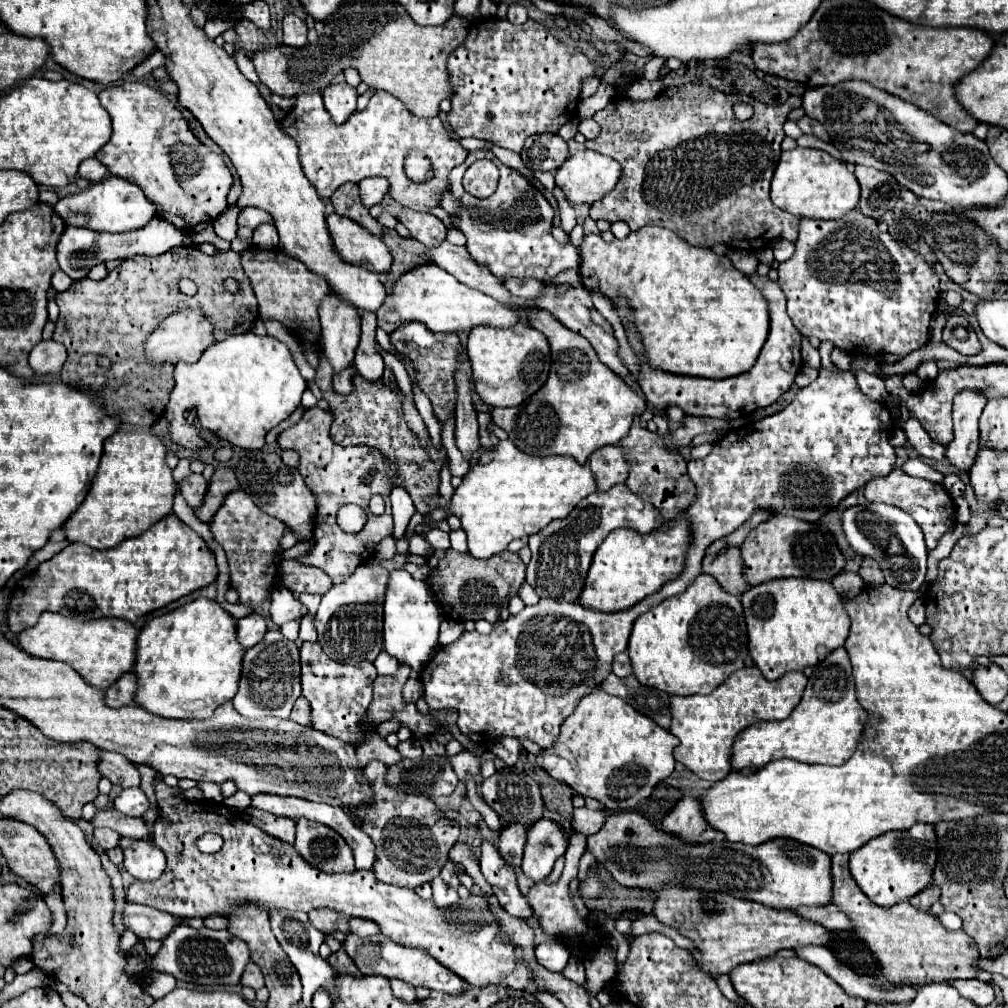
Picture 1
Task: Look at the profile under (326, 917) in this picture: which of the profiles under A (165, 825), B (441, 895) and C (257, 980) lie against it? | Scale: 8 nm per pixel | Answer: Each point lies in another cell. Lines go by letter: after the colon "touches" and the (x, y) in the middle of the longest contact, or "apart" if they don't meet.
A: touches (330, 909)
B: apart
C: apart

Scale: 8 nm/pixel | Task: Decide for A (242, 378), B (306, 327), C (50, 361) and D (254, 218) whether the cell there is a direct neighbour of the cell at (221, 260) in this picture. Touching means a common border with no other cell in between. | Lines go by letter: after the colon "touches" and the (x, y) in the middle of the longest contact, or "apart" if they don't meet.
A: touches (233, 334)
B: touches (250, 284)
C: touches (66, 351)
D: apart

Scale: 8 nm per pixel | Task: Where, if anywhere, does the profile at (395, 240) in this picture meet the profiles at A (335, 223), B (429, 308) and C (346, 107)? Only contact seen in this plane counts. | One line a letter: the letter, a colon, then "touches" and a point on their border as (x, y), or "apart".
A: touches (389, 252)
B: touches (404, 272)
C: apart

